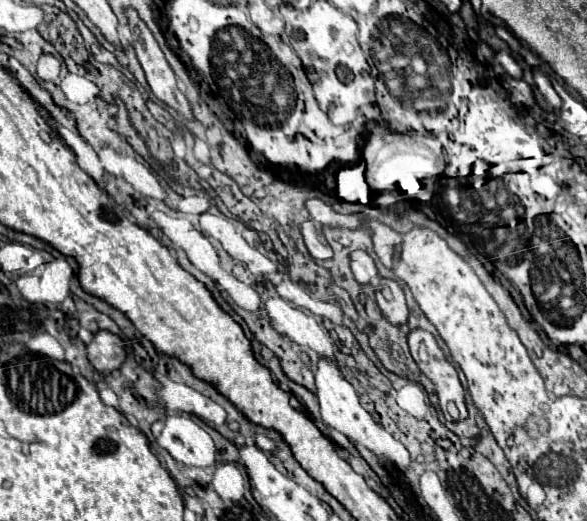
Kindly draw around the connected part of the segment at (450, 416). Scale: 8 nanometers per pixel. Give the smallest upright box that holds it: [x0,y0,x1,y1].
[409,330,467,420]

